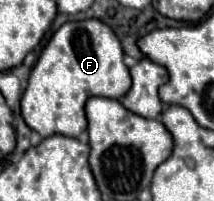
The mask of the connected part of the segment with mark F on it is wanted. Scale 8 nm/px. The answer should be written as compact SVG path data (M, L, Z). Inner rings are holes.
M85 19L85 21L69 21L61 25L49 43L45 45L41 57L37 59L31 75L29 75L29 85L23 93L21 99L21 115L25 123L37 131L41 137L55 135L57 131L67 137L79 137L81 131L87 127L85 119L85 101L89 97L111 97L111 99L121 99L131 85L131 75L129 69L123 63L123 49L115 33L103 25L99 19Z

